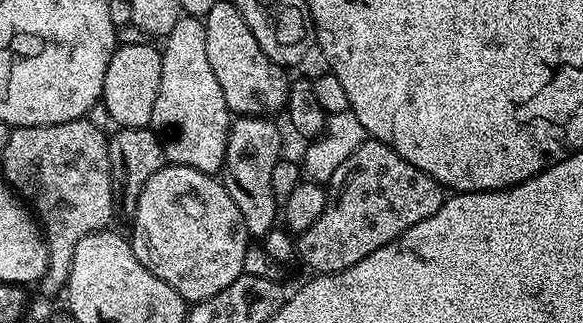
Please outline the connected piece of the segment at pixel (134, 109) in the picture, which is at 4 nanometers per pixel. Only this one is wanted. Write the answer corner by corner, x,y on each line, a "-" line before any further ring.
118,45
117,50
111,55
111,63
107,63
107,75
103,75
101,100
105,101
110,111
110,119
114,126
123,129
148,129
152,126
155,95
159,95
159,79
163,71
161,49
155,45

